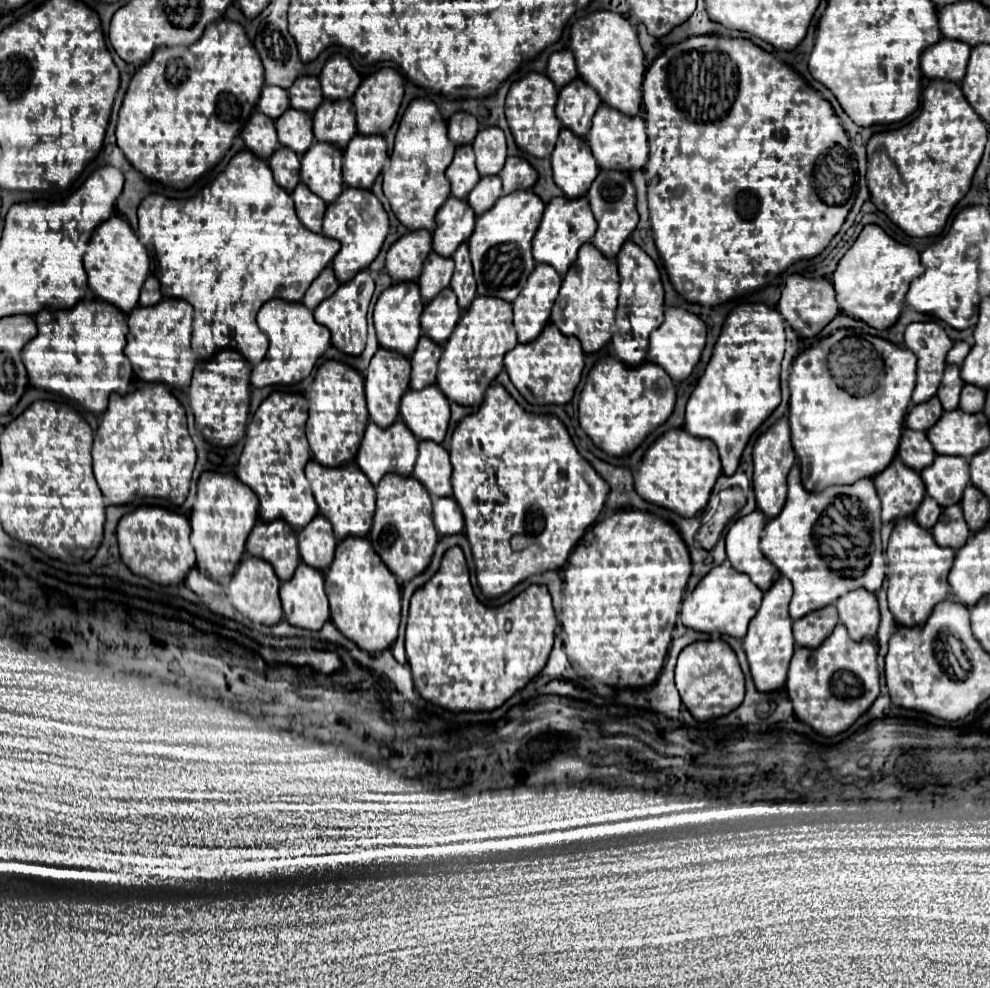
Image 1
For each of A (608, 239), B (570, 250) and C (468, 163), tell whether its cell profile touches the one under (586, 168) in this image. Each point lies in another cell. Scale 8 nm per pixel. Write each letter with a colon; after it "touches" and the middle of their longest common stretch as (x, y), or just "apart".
A: touches (592, 182)
B: touches (574, 198)
C: apart

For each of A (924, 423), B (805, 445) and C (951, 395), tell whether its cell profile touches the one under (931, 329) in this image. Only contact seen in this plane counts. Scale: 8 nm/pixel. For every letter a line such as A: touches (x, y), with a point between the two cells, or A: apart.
A: touches (924, 401)
B: touches (915, 373)
C: touches (941, 379)

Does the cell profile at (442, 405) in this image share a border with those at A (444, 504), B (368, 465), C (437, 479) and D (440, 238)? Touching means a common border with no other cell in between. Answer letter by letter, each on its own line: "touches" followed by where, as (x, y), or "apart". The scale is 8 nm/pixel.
A: apart
B: touches (409, 428)
C: touches (430, 440)
D: apart

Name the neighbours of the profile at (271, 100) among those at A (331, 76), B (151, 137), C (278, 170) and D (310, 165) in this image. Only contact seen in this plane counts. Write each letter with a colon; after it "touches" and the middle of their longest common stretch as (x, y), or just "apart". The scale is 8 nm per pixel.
A: apart
B: touches (258, 97)
C: apart
D: apart

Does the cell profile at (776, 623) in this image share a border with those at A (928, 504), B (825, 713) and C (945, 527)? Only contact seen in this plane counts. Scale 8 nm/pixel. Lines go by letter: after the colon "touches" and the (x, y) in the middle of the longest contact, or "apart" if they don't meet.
A: apart
B: touches (789, 666)
C: apart

